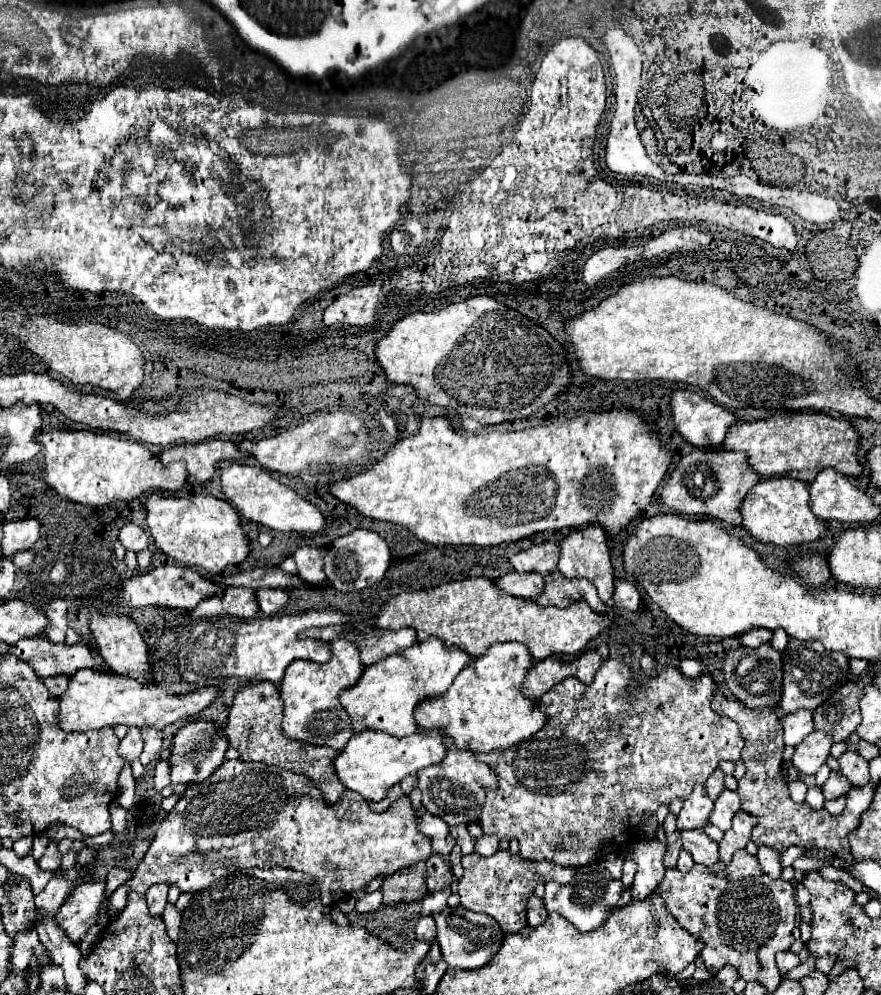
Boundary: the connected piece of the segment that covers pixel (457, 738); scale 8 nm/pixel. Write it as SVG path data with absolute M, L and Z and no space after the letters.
M492 643L484 655L474 657L470 665L458 673L448 691L418 703L414 719L420 733L442 729L444 735L452 737L458 749L470 749L474 753L508 749L514 743L528 739L546 723L546 715L538 709L538 703L520 693L530 663L532 657L524 645Z

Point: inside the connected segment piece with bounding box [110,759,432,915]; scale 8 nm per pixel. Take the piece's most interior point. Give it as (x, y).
(247, 815)

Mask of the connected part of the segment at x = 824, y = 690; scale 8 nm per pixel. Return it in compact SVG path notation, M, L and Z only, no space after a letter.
M790 639L786 649L782 651L782 697L780 697L780 711L794 713L798 709L810 709L814 711L820 707L832 693L836 693L842 685L850 681L850 669L848 669L848 657L838 651L828 651L822 647L822 643L814 641L798 641Z

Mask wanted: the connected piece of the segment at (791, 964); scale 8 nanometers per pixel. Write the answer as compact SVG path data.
M782 951L782 953L776 955L776 965L778 965L782 977L784 977L790 969L794 969L798 963L800 963L800 959L798 959L798 955L792 953L792 951Z

